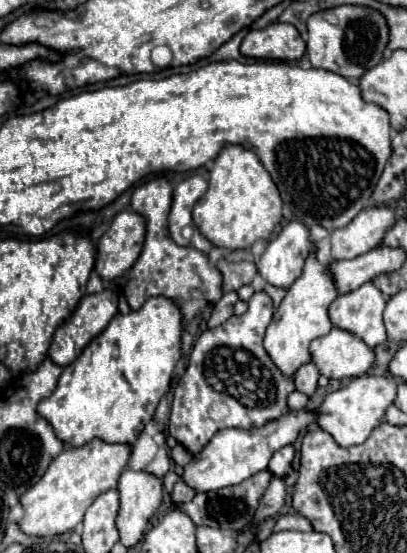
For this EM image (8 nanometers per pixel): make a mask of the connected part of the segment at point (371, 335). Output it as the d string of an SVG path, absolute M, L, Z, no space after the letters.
M367 282L349 294L337 296L329 306L329 318L335 328L347 330L361 338L369 348L375 348L387 340L381 318L383 310L385 300L381 296L381 290L375 284Z

